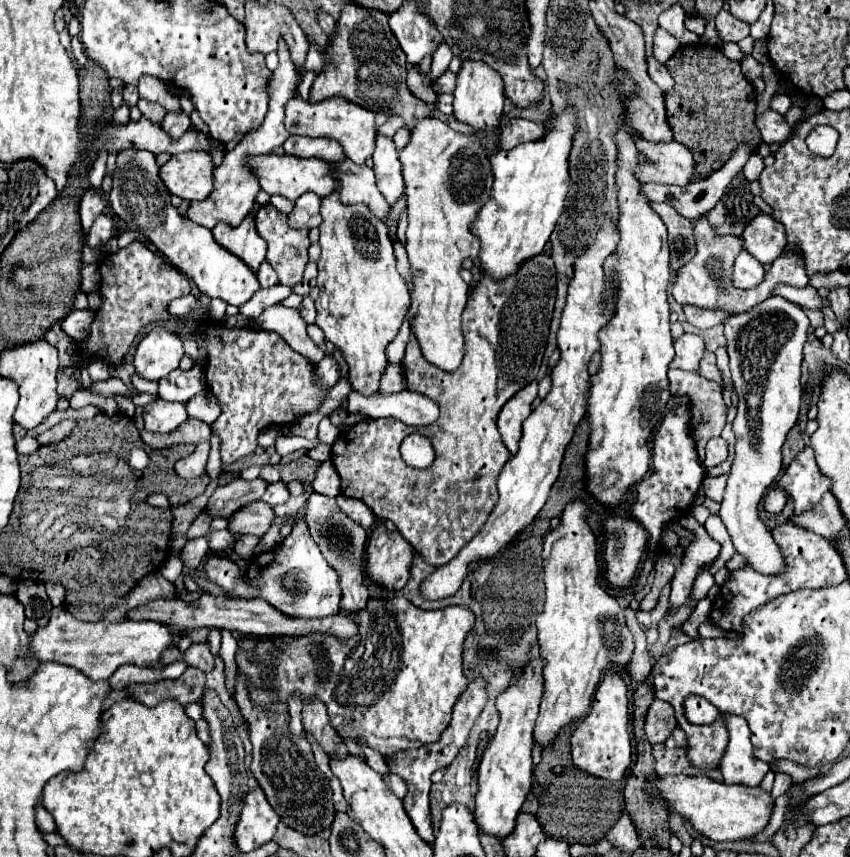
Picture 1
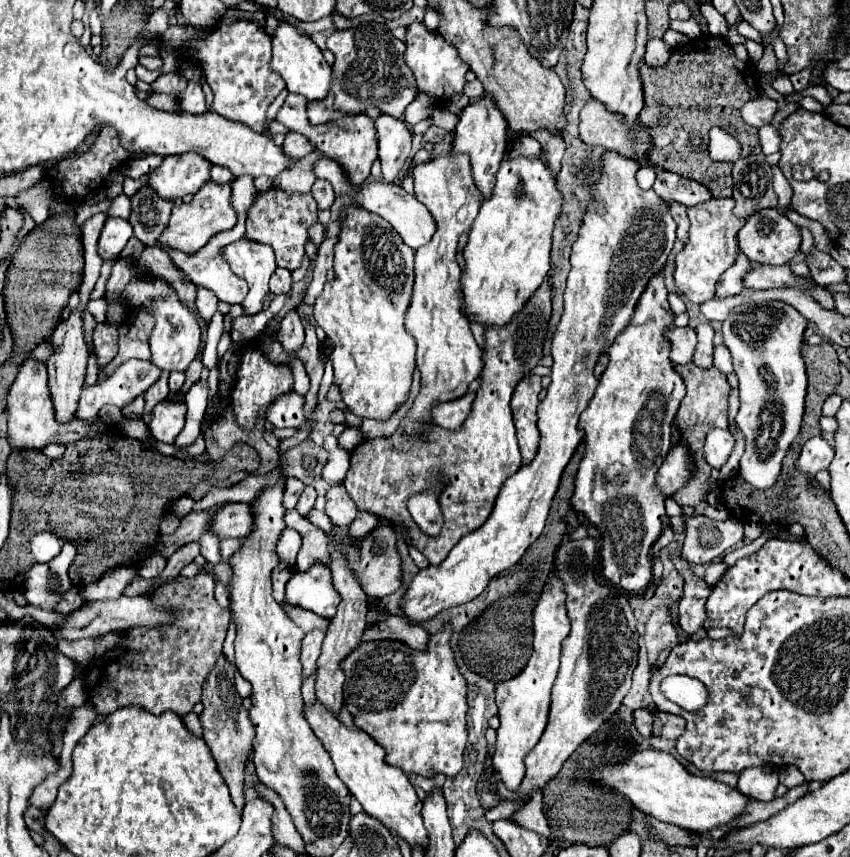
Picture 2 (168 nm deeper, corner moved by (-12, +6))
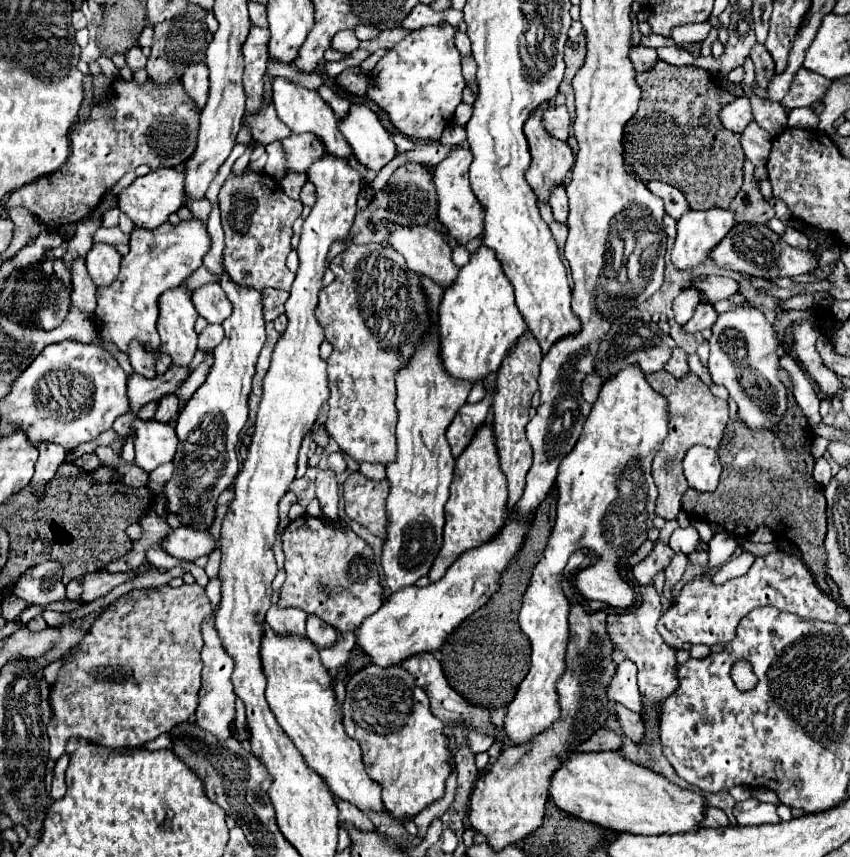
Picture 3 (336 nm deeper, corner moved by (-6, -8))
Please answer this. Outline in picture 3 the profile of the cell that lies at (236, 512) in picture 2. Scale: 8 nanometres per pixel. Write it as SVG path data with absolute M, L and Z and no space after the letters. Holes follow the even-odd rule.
M176 528L162 540L162 550L178 560L194 562L200 556L208 556L216 548L216 540L210 530L192 530L192 528Z

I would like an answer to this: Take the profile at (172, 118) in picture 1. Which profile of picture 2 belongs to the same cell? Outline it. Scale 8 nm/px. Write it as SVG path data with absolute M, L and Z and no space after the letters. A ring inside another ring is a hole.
M188 84L188 88L180 96L180 106L186 114L202 114L206 112L204 92L198 84Z

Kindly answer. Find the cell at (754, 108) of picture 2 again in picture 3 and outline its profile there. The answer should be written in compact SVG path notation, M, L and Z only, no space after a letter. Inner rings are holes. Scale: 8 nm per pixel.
M748 96L734 98L730 104L720 108L720 122L726 130L732 130L732 132L740 134L750 120L754 120L754 118L752 118Z

